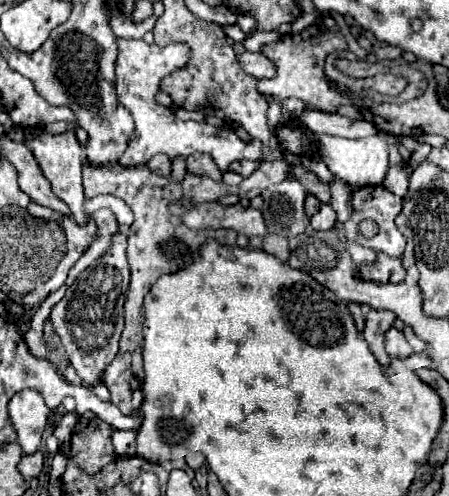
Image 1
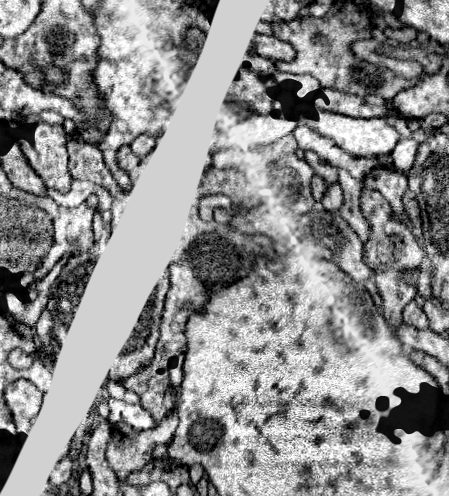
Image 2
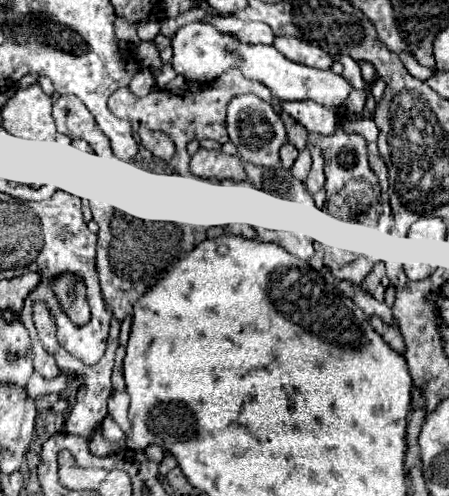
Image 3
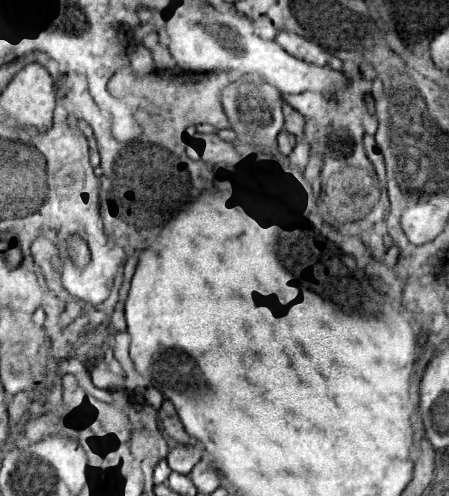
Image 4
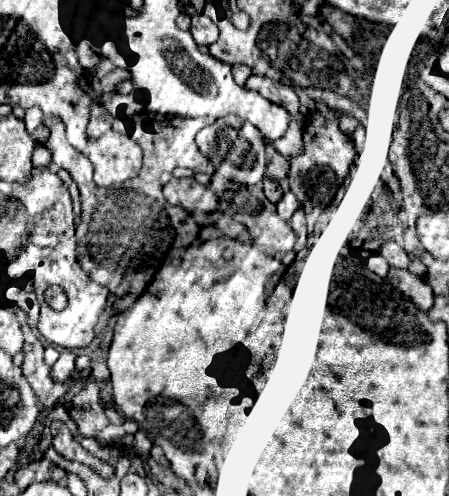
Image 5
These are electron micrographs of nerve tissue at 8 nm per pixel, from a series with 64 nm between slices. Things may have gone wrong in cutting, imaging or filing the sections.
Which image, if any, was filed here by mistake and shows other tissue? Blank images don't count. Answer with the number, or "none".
none

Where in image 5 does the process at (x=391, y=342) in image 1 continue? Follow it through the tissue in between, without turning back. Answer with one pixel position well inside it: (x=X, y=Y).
(x=394, y=255)

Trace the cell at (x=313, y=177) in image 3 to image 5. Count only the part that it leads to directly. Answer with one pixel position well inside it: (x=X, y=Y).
(x=298, y=222)

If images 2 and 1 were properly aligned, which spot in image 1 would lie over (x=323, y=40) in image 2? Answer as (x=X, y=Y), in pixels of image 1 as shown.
(x=305, y=55)

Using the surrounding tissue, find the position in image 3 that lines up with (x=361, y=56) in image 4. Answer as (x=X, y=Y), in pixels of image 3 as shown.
(x=363, y=58)

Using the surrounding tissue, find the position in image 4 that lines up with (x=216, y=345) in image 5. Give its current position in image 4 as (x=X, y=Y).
(x=229, y=301)

